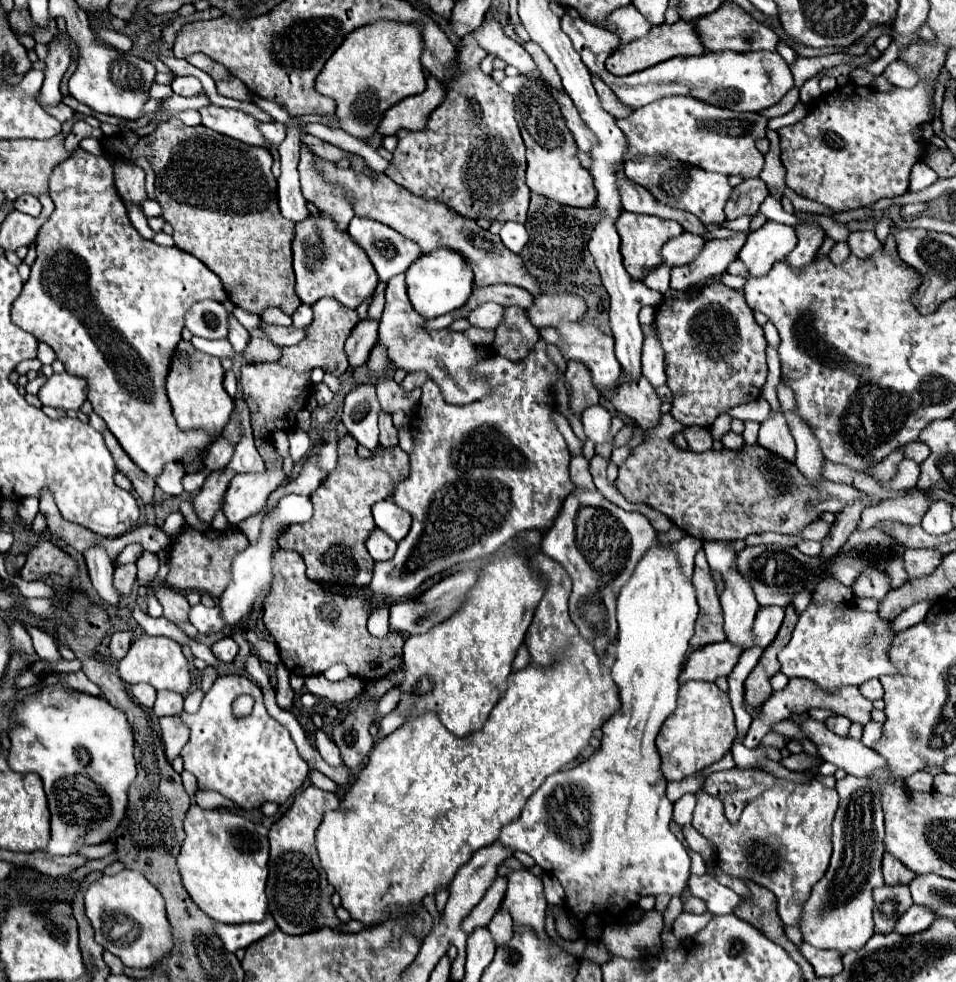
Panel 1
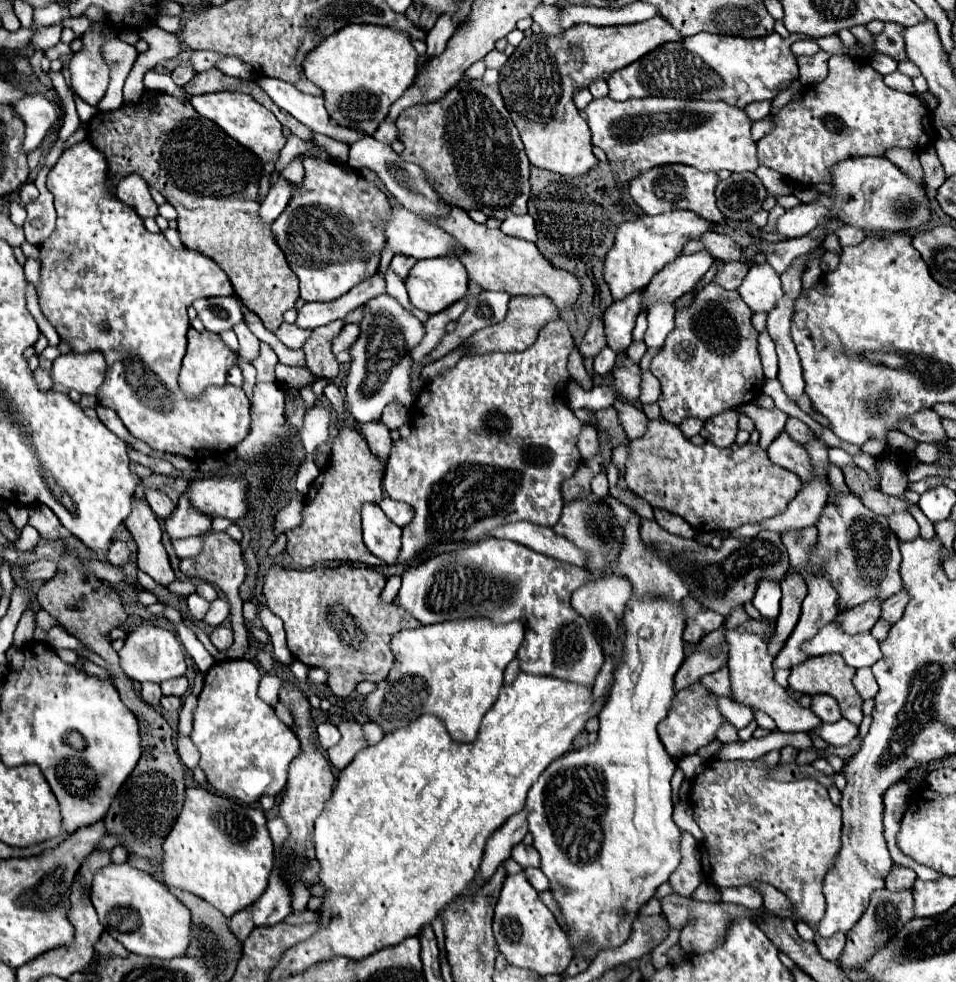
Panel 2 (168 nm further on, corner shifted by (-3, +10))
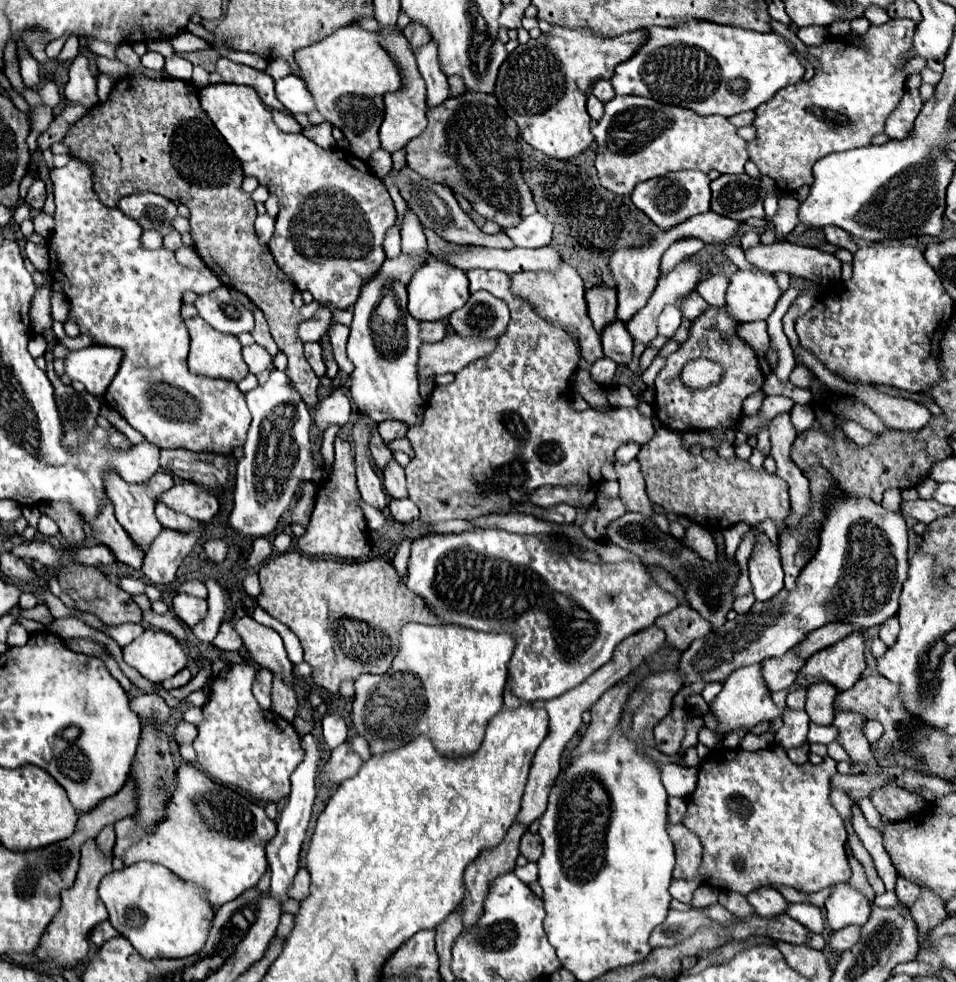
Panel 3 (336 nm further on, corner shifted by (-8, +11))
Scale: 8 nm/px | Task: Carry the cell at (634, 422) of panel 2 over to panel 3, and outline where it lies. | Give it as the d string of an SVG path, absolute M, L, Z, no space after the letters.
M469 270L467 278L471 282L471 292L477 290L487 290L497 298L503 298L509 304L511 310L511 322L507 326L507 332L501 336L501 348L497 348L497 352L493 352L493 356L485 358L485 360L477 360L469 366L465 366L461 372L455 374L455 380L447 386L435 386L431 398L427 400L427 408L425 408L425 416L423 422L417 424L415 428L409 428L407 438L411 440L411 446L415 450L415 458L409 462L409 466L405 468L407 474L407 490L409 490L409 500L413 500L419 510L421 516L419 520L425 524L435 524L435 522L445 522L445 520L475 520L479 516L487 516L487 514L495 514L501 512L501 506L519 506L519 504L529 504L529 496L525 496L525 492L533 492L543 484L555 484L555 486L565 486L565 484L589 484L589 482L597 482L601 478L601 464L603 462L613 462L615 458L615 450L623 444L623 442L637 442L637 444L645 444L649 438L653 438L655 428L649 416L643 416L637 408L611 408L609 412L597 412L597 410L583 410L577 412L571 408L569 402L569 380L573 376L573 372L577 370L579 364L579 346L575 342L575 338L565 332L559 326L553 326L551 322L539 318L533 308L529 308L527 300L521 300L519 296L513 296L509 292L509 276L501 270Z

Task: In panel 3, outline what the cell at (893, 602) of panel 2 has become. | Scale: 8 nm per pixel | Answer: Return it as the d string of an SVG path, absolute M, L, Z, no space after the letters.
M891 616L887 622L883 622L879 626L879 636L885 638L887 646L891 646L893 640L897 640L897 632L899 632L899 618L897 616Z

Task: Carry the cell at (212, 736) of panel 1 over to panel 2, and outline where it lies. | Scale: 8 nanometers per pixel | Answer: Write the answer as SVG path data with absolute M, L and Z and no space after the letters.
M224 659L212 665L204 677L204 689L198 697L198 707L194 709L194 729L190 733L194 745L200 751L200 769L204 771L208 783L224 795L236 797L244 803L256 803L262 795L278 795L288 781L288 765L300 755L300 741L266 705L258 695L260 671L248 659Z

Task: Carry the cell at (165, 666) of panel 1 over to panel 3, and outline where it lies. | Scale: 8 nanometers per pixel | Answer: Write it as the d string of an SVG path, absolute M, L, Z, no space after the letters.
M147 628L139 638L123 648L123 658L143 678L159 684L187 666L187 654L179 640L165 630Z

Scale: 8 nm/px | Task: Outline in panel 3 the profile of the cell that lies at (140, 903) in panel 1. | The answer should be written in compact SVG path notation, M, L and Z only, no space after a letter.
M137 862L133 866L125 866L123 870L113 870L109 872L101 884L99 884L99 898L103 900L107 912L109 912L109 922L113 928L127 938L137 952L145 958L185 958L197 954L205 946L205 936L209 934L209 924L213 920L213 908L205 900L205 894L201 888L189 882L181 882L173 872L163 868L161 864L151 864L151 862Z

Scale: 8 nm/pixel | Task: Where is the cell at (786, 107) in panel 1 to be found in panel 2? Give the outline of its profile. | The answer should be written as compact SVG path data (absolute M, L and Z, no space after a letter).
M769 101L754 102L744 109L744 113L746 113L746 117L750 117L751 122L755 122L767 117L770 114L770 109L771 102Z

